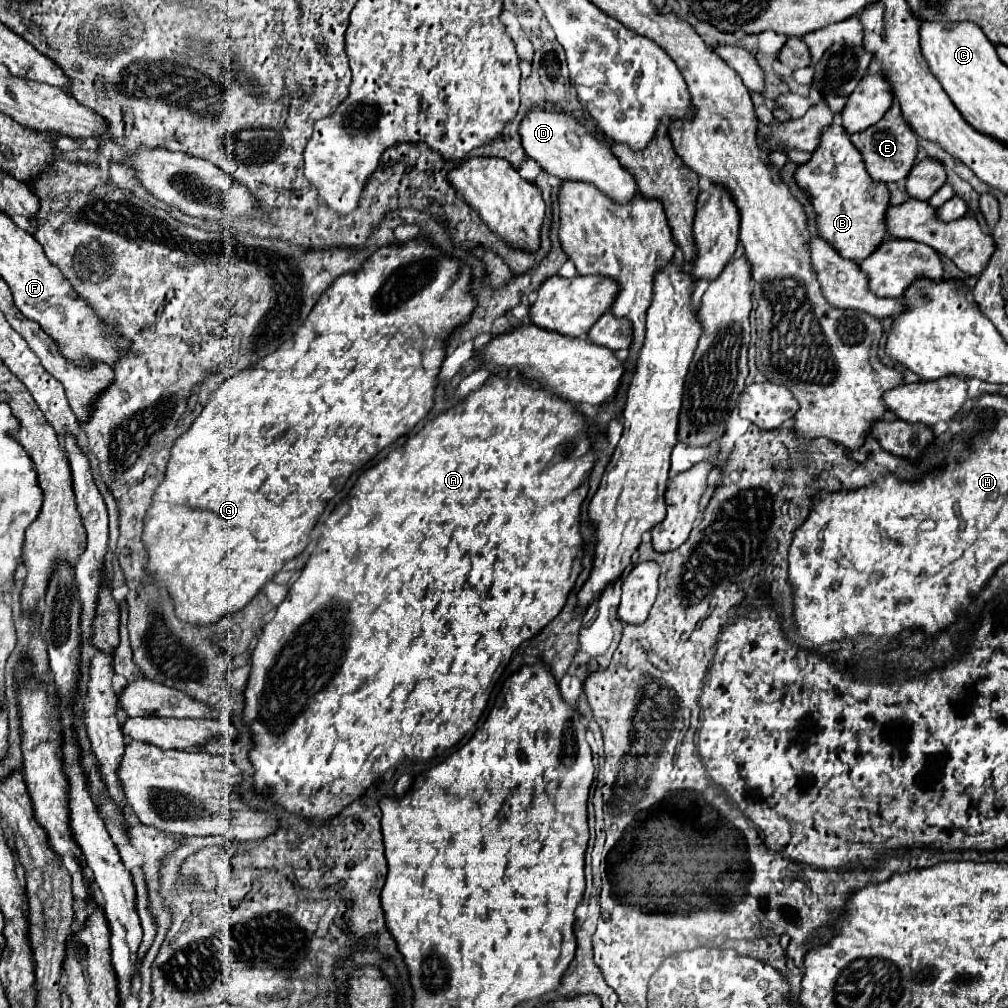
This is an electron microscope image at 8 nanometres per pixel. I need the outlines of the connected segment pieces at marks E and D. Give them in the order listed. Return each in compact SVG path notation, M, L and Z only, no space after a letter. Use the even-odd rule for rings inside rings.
M896 102L890 106L890 110L882 116L882 120L878 124L866 128L864 132L852 134L850 140L860 150L866 170L868 170L870 178L874 178L876 182L898 182L908 176L912 164L916 162L918 138L912 132L912 128L904 122L904 118L900 114L900 106Z
M532 108L522 120L520 136L526 154L536 160L544 172L558 176L560 180L580 180L594 184L602 194L620 206L630 204L630 200L634 200L638 194L634 176L618 162L618 158L614 158L606 146L596 142L572 116L566 116L560 108ZM572 132L580 140L578 148L570 142Z

